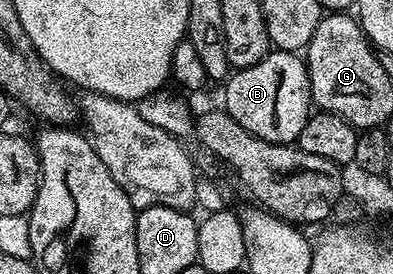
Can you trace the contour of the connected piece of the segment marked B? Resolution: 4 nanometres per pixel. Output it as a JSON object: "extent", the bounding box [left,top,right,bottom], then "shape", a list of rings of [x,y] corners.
{"extent":[223,51,311,145],"shape":[[[270,51],[261,61],[238,69],[224,82],[225,102],[223,108],[240,126],[245,127],[254,139],[267,139],[271,143],[292,145],[298,140],[311,114],[309,95],[309,69],[297,53]]]}

